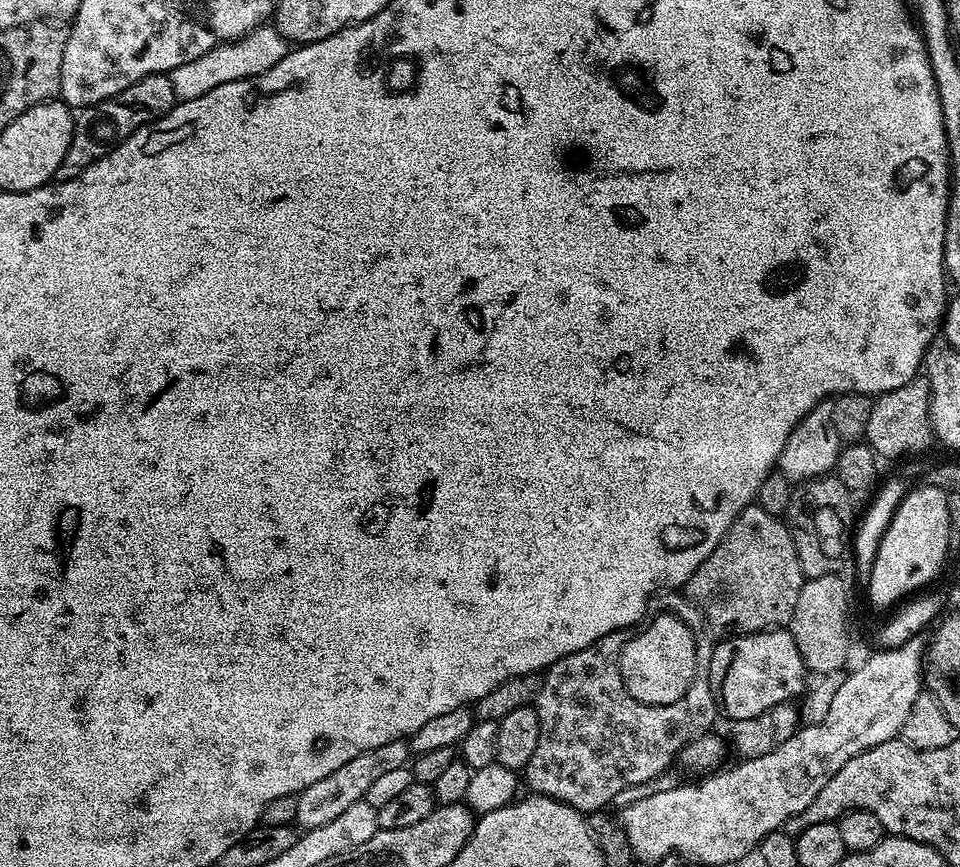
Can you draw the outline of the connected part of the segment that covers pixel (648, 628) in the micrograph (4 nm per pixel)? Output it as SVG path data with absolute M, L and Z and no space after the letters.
M654 616L639 629L637 636L625 639L619 673L627 693L636 701L644 705L669 705L684 695L698 671L696 636L691 626L676 616Z

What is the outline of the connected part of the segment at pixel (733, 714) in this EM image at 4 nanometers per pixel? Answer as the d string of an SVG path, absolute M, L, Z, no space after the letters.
M774 628L766 632L751 632L749 636L729 636L721 641L708 660L706 671L719 711L723 715L725 712L729 721L754 718L774 706L805 695L804 659L791 631Z

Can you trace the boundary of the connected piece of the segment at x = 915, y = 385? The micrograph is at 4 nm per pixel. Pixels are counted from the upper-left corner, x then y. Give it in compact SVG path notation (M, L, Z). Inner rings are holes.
M924 378L911 380L906 386L898 386L898 390L882 392L875 397L870 422L866 424L866 443L877 457L896 460L911 452L924 452L934 444L928 397L928 381Z

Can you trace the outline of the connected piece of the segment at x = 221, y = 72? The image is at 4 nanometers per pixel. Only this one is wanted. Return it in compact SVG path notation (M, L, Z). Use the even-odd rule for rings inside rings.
M261 26L249 32L247 36L231 40L229 44L214 46L214 50L206 50L202 58L194 58L194 62L186 62L178 66L172 73L172 85L177 101L202 98L202 94L210 94L214 86L226 86L226 82L238 82L251 76L261 76L270 70L270 66L278 66L282 58L290 50L290 41L274 26Z

